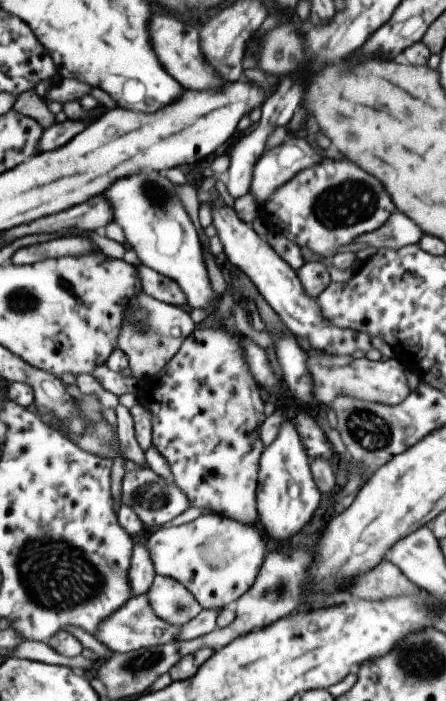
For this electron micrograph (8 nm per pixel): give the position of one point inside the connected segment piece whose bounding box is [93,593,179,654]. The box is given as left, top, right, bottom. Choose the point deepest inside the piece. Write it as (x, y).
(134, 626)

